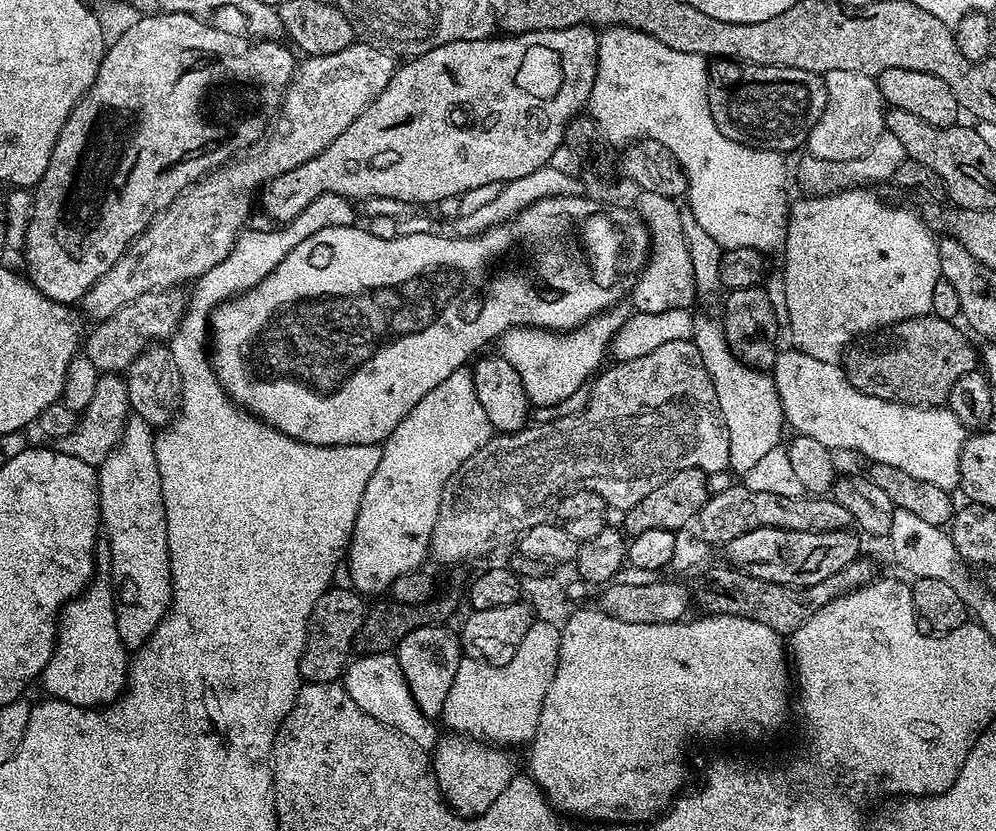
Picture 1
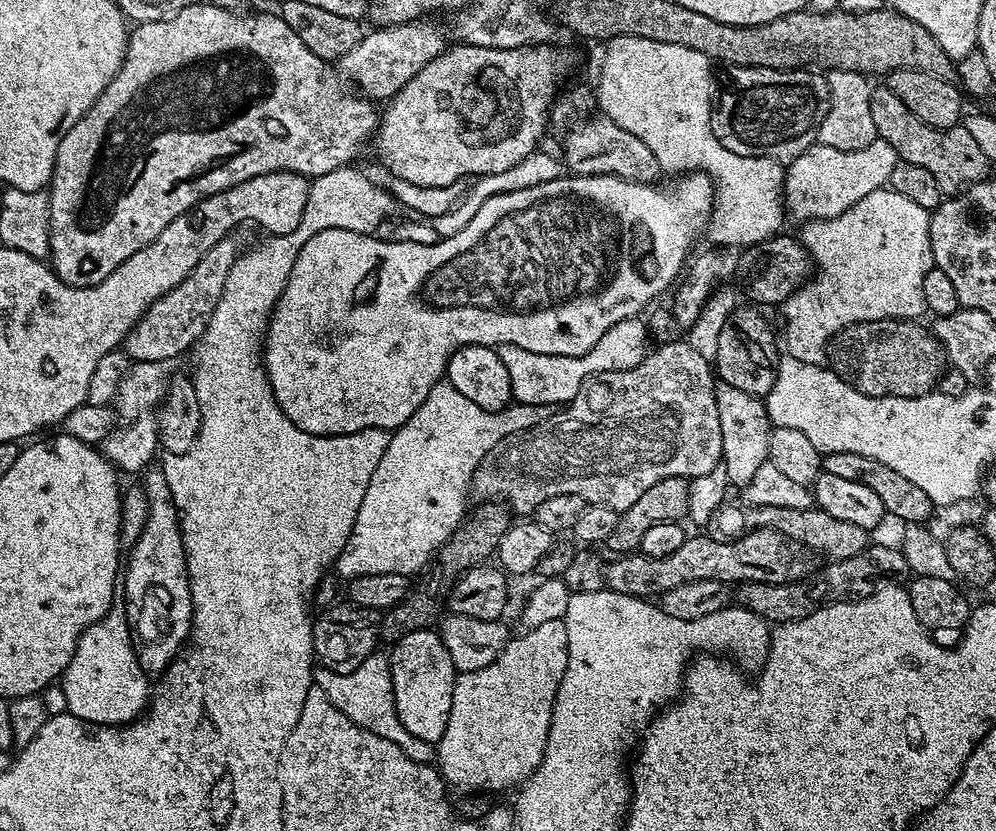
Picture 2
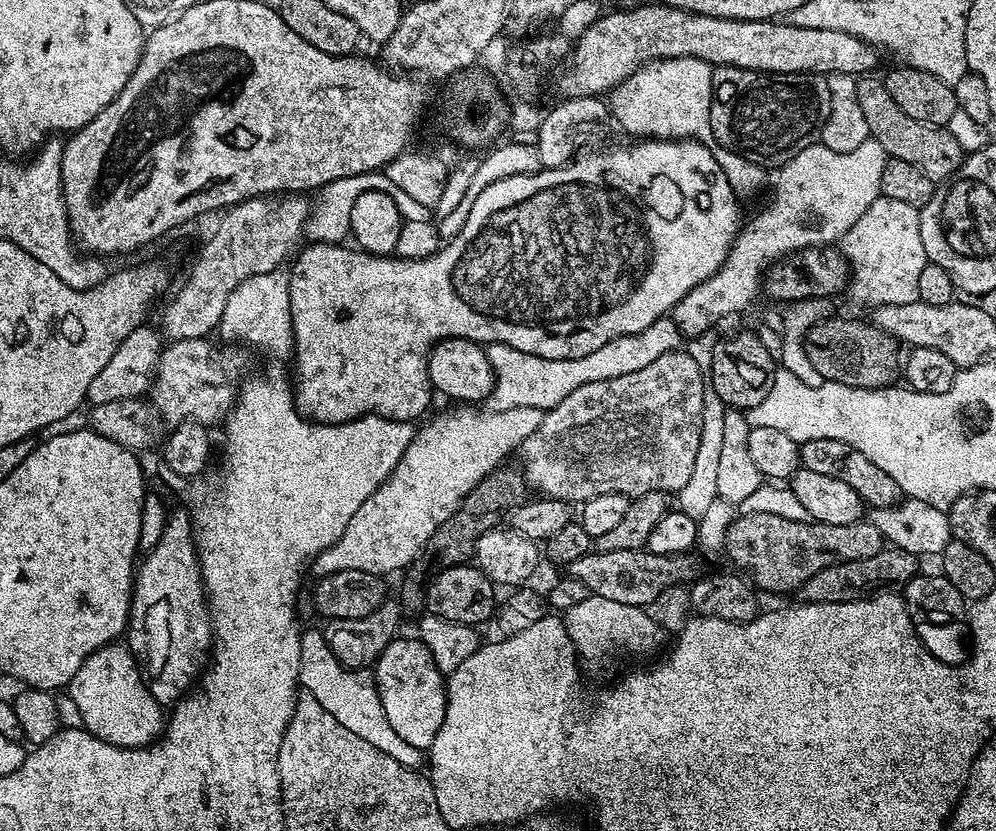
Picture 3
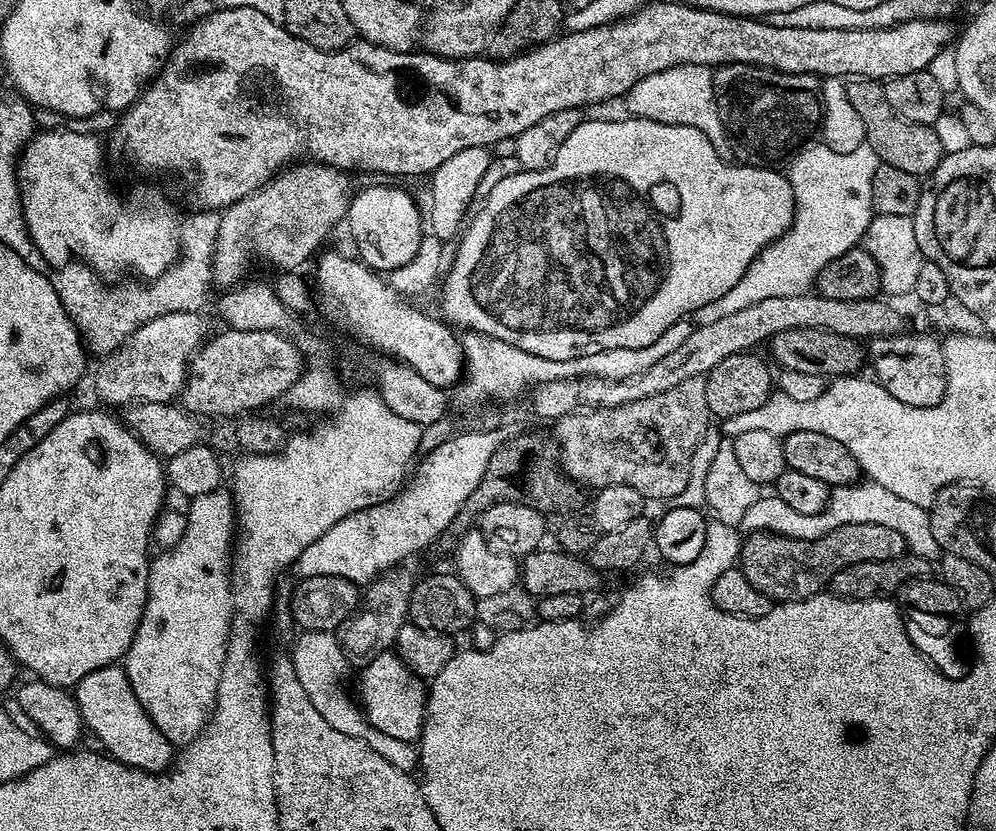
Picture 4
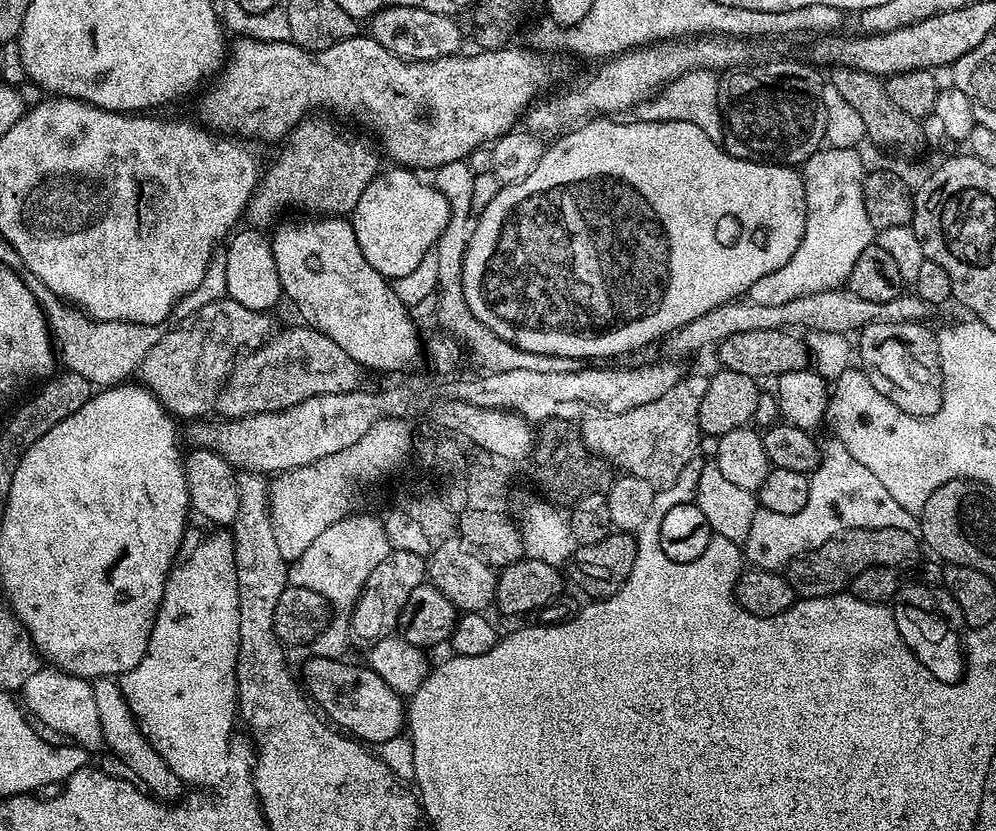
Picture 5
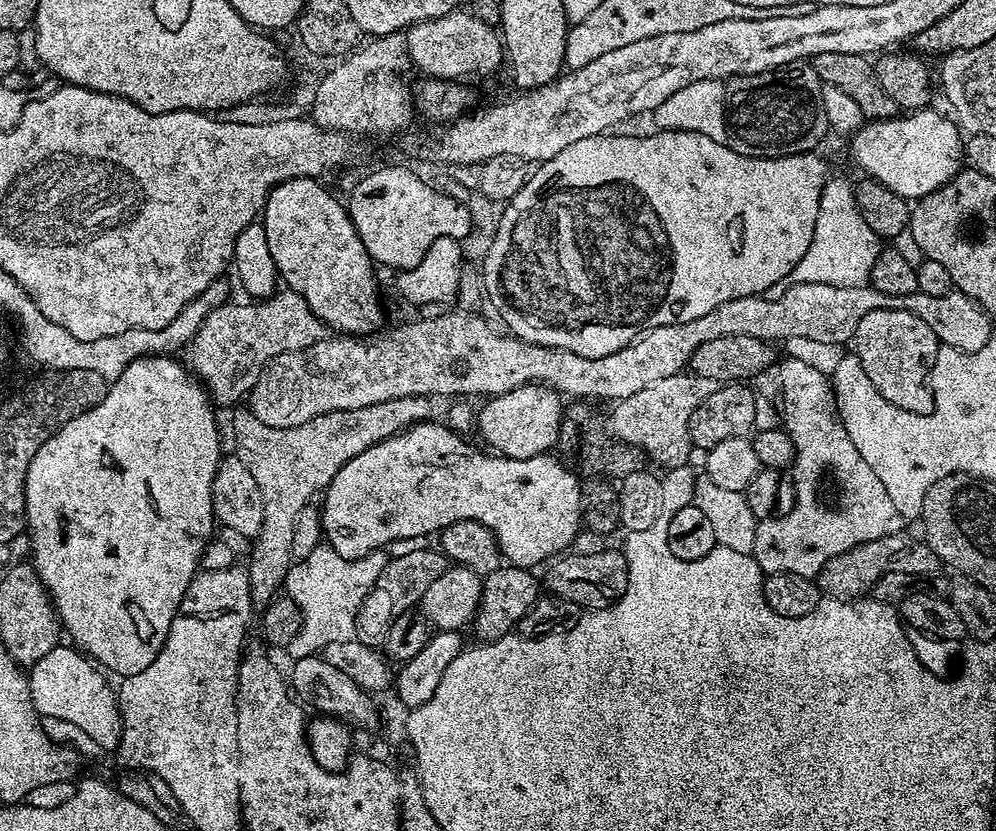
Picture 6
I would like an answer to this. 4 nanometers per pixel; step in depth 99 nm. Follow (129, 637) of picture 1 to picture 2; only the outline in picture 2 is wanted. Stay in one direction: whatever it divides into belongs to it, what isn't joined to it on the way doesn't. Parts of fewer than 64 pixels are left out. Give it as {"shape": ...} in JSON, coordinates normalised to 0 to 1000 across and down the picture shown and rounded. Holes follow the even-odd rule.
{"shape":[[[157,561],[150,562],[143,576],[145,597],[149,600],[149,622],[133,665],[127,669],[127,682],[122,688],[122,721],[143,806],[160,811],[182,788],[193,759],[193,721],[181,623],[173,603],[171,585],[164,567]]]}

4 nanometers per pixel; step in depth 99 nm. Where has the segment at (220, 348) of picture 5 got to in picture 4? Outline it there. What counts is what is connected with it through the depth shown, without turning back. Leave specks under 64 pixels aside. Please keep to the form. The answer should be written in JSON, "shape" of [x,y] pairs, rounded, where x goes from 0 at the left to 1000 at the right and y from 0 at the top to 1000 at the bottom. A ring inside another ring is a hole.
{"shape":[[[201,373],[168,375],[135,397],[126,414],[99,434],[96,472],[108,486],[174,485],[184,473],[194,428],[210,408],[209,385]]]}

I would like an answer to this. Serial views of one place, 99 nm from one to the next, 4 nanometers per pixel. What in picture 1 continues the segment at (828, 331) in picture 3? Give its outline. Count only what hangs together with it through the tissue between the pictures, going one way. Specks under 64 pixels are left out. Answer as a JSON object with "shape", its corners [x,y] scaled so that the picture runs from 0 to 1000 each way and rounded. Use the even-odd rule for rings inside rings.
{"shape":[[[933,378],[874,398],[866,408],[858,408],[851,415],[845,432],[849,455],[857,467],[871,477],[899,481],[921,491],[939,491],[947,487],[951,483],[954,468],[958,466],[958,460],[962,460],[966,450],[979,448],[982,443],[982,424],[976,420],[975,412],[959,395],[960,392],[957,386]]]}

